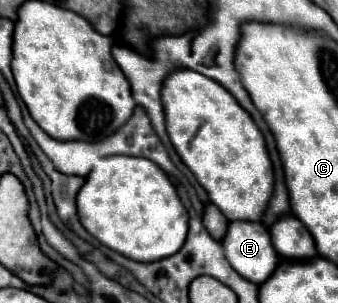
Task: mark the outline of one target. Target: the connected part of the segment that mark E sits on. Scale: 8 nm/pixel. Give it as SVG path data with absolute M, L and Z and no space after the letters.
M231 222L223 238L229 264L249 282L261 286L277 268L279 254L273 248L271 234L257 222Z

